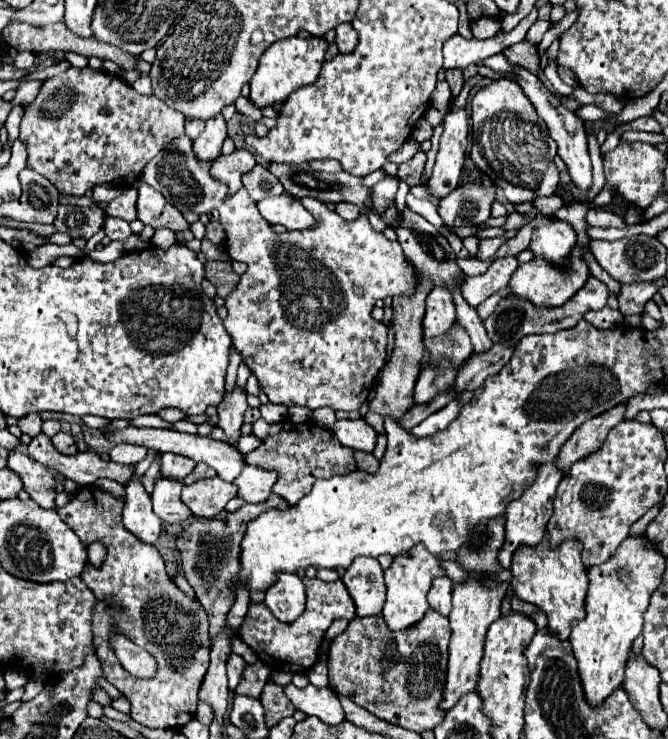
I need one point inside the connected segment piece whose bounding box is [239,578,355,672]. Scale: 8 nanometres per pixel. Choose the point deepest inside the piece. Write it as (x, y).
(293, 647)

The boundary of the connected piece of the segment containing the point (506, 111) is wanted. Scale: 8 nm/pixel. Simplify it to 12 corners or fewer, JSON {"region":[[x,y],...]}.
{"region":[[517,82],[471,100],[471,160],[509,202],[555,194],[557,144]]}

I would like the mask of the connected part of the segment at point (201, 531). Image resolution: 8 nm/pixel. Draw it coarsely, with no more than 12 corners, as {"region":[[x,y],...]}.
{"region":[[271,494],[179,534],[183,574],[209,616],[227,626],[239,544],[249,520],[289,506]]}

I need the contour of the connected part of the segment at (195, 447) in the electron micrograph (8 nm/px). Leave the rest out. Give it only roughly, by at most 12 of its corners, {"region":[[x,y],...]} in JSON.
{"region":[[157,428],[105,434],[205,462],[233,482],[245,468],[243,454],[209,436]]}

